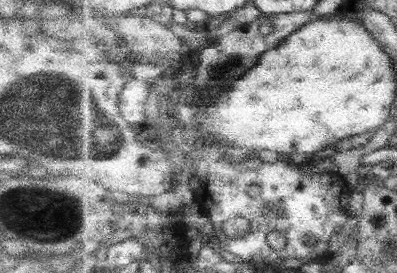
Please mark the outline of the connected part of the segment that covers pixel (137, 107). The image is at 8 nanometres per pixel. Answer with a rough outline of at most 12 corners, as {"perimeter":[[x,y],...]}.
{"perimeter":[[130,78],[120,95],[121,115],[147,126],[152,82]]}

